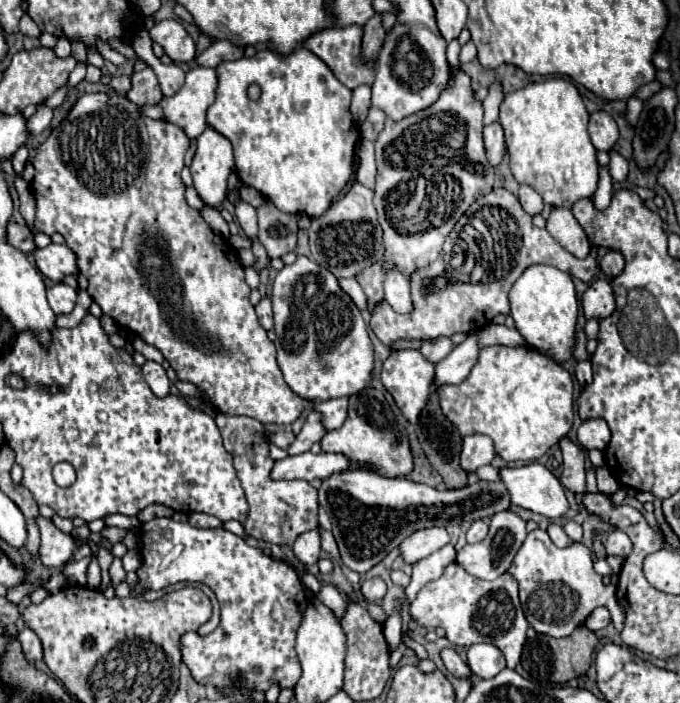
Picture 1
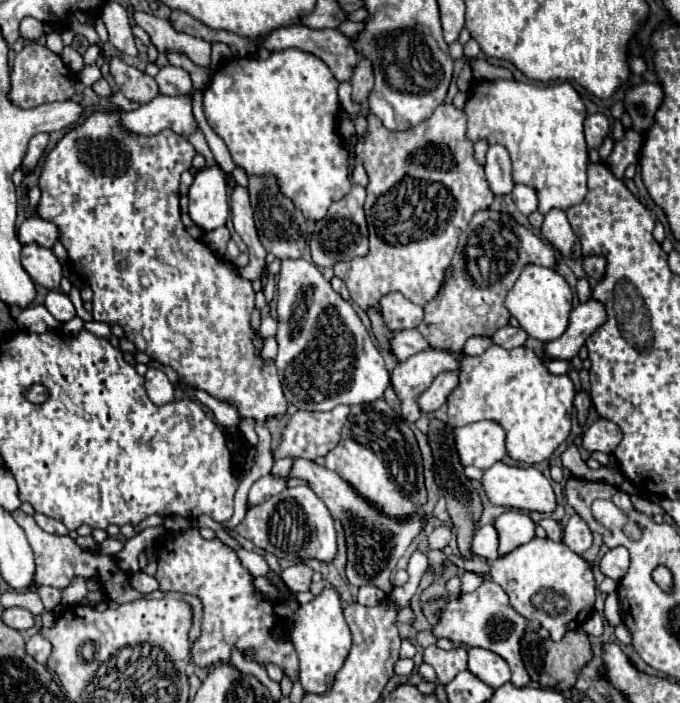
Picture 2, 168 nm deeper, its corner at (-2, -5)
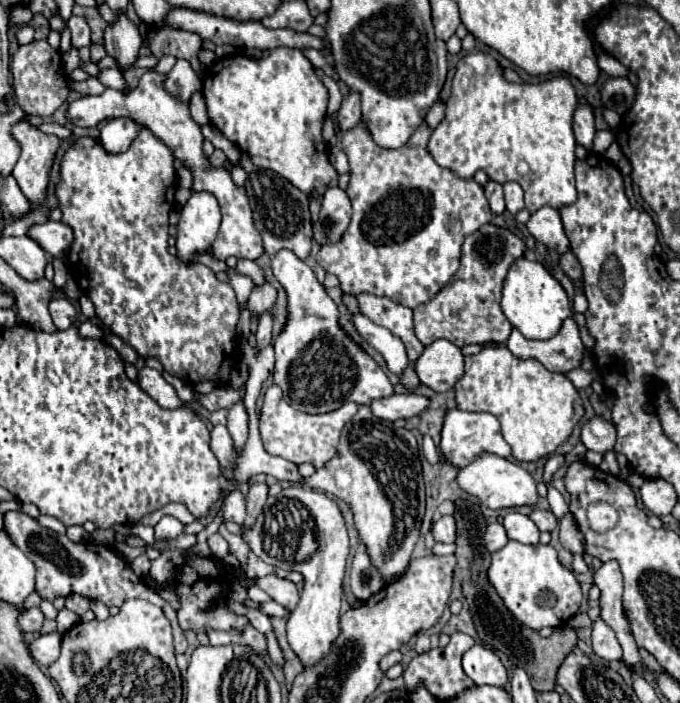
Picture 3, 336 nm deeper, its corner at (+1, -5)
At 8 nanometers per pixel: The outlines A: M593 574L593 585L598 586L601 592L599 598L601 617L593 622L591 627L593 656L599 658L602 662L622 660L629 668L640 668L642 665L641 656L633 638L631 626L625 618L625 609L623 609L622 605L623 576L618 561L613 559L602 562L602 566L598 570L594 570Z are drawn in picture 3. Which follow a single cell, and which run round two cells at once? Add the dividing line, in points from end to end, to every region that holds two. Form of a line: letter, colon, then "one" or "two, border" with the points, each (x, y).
A: two, border (601, 616), (615, 633), (622, 651), (622, 659)

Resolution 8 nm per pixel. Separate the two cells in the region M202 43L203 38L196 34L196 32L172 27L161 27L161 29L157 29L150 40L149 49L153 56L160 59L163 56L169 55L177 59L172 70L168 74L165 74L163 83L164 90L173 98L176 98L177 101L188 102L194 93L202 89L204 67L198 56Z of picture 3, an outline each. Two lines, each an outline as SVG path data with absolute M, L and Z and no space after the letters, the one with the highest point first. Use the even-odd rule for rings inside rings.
M161 27L152 36L149 49L153 56L158 59L169 55L176 59L188 61L197 77L202 78L204 67L198 56L202 43L203 38L196 32L172 27Z
M177 59L172 70L165 74L164 90L177 101L188 102L191 96L201 91L202 78L197 77L188 61Z

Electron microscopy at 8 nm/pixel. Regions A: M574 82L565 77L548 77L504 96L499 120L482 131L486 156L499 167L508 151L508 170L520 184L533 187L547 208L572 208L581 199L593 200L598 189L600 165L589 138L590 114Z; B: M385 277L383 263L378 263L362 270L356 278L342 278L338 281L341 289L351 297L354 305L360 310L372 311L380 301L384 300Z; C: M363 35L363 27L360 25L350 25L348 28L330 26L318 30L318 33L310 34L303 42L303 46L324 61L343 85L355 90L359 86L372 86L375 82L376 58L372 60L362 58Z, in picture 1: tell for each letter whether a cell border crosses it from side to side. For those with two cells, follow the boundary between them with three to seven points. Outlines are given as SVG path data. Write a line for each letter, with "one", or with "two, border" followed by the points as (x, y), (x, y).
A: two, border (498, 121), (503, 129), (505, 148), (507, 150)
B: two, border (356, 278), (365, 295), (368, 308)
C: one

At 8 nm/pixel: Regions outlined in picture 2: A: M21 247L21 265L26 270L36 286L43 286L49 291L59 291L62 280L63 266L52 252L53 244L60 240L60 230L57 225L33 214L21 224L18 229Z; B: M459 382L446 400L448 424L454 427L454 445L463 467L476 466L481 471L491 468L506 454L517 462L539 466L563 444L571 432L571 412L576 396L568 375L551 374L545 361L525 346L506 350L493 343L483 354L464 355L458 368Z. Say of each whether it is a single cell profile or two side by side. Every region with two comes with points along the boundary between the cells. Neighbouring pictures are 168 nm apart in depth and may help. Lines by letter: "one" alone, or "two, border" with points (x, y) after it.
A: two, border (22, 245), (34, 241), (50, 249)
B: two, border (454, 427), (479, 419), (496, 421), (506, 431), (505, 448), (508, 453)

